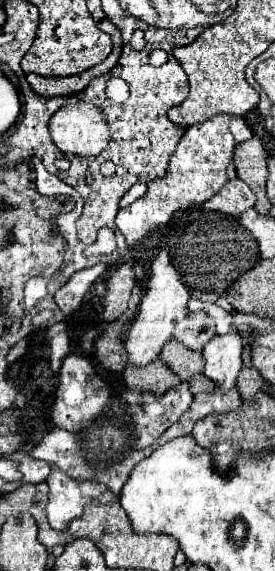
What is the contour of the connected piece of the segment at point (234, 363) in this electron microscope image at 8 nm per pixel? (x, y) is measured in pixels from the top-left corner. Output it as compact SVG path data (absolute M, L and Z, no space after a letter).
M230 331L228 335L212 337L204 349L204 375L216 383L216 387L228 393L236 385L238 371L242 367L242 337L240 333Z

